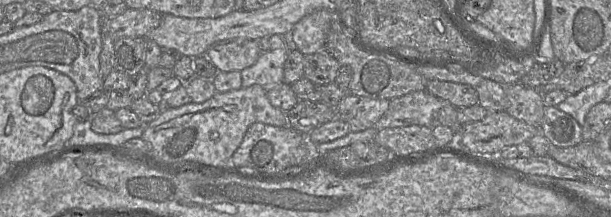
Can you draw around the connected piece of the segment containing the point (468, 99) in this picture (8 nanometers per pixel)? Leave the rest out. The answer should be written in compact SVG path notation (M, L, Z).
M428 80L425 90L439 99L449 101L456 108L479 104L477 91L468 84Z

